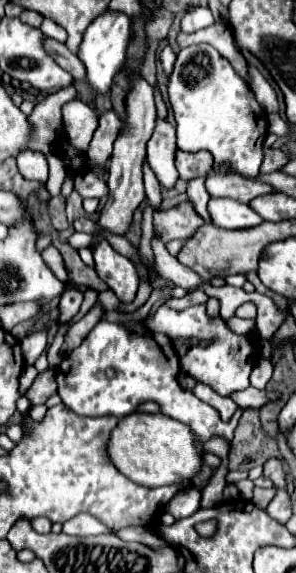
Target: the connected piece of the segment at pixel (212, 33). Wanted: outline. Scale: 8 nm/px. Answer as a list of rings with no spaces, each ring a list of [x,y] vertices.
[[[214,23],[205,29],[191,33],[191,35],[179,33],[177,43],[179,43],[179,47],[189,47],[189,45],[197,45],[197,43],[209,43],[209,45],[213,45],[219,53],[223,53],[225,59],[229,59],[229,63],[235,67],[235,71],[239,73],[239,77],[243,77],[245,81],[249,81],[247,61],[235,49],[233,35],[231,35],[231,31],[225,25]]]

